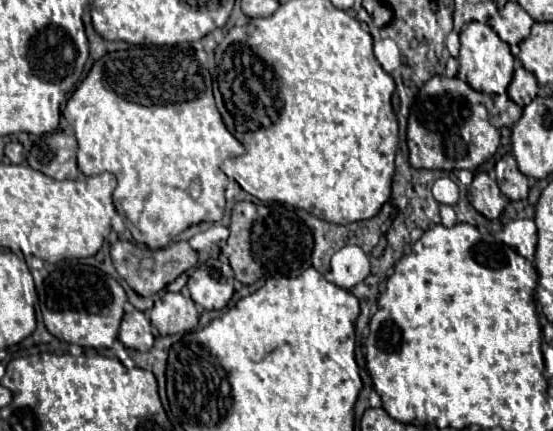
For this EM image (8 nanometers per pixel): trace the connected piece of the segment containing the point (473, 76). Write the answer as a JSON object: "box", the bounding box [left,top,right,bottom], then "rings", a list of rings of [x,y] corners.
{"box":[459,22,514,94],"rings":[[[470,22],[464,32],[460,32],[462,48],[459,50],[460,78],[466,78],[468,84],[484,94],[504,94],[514,73],[514,56],[506,42],[498,38],[498,34],[480,22]]]}

